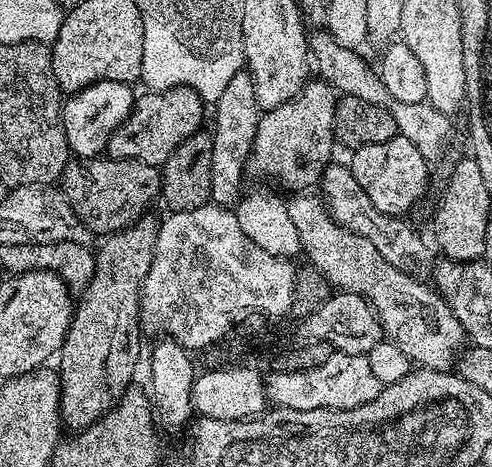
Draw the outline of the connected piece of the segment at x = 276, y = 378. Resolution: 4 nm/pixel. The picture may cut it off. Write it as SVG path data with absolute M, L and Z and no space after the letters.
M332 352L329 360L317 368L309 368L301 372L268 373L265 385L270 398L276 407L284 410L348 410L357 408L379 395L381 384L377 376L373 376L373 368L369 368L366 354L340 354Z

